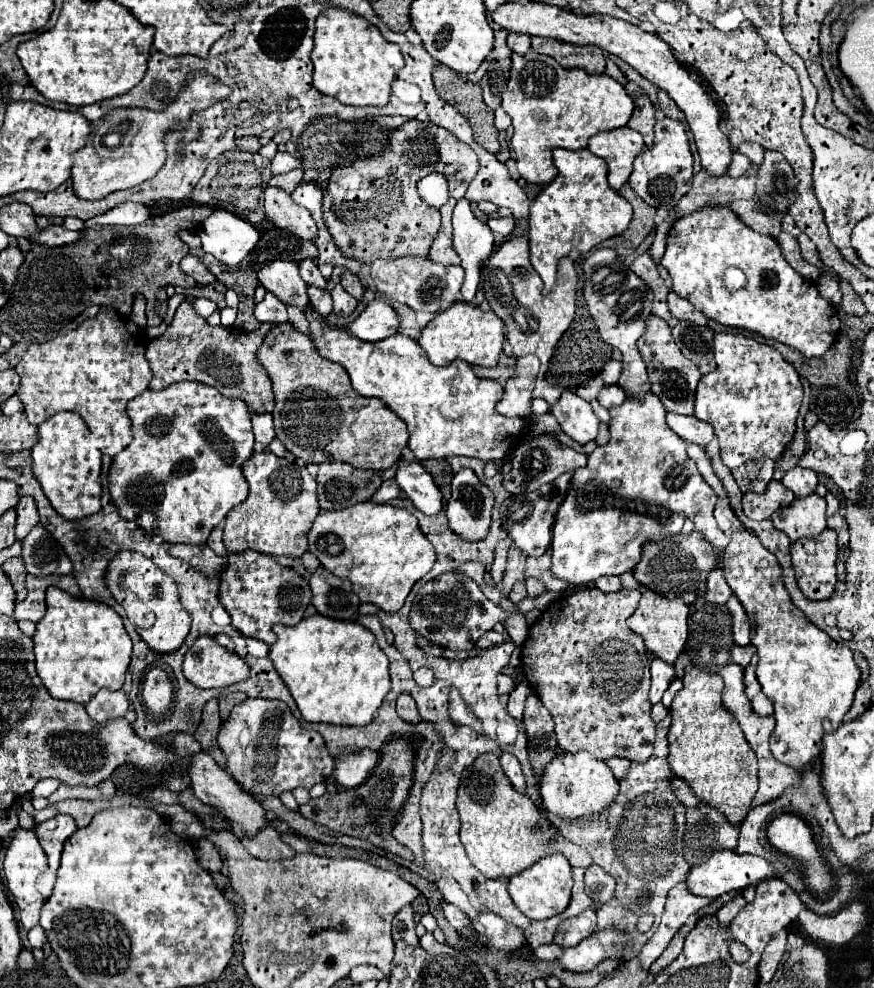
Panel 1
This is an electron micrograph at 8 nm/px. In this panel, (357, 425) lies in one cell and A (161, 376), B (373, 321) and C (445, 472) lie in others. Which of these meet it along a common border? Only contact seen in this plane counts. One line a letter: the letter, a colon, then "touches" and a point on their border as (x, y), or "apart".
A: touches (266, 369)
B: apart
C: apart

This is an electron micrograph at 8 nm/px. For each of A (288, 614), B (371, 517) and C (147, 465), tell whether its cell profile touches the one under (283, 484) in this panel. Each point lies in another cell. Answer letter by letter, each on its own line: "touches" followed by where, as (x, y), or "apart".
A: touches (255, 551)
B: touches (310, 529)
C: touches (248, 487)

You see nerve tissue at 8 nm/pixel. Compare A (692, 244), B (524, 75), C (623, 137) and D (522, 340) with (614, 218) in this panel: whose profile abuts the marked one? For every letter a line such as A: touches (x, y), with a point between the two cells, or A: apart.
A: apart
B: touches (553, 160)
C: touches (606, 166)
D: touches (535, 269)

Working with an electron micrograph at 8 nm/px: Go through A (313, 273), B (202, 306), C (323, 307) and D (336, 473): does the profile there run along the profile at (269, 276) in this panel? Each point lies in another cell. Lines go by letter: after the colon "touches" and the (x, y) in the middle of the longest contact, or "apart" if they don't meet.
A: touches (301, 276)
B: apart
C: touches (307, 295)
D: apart

